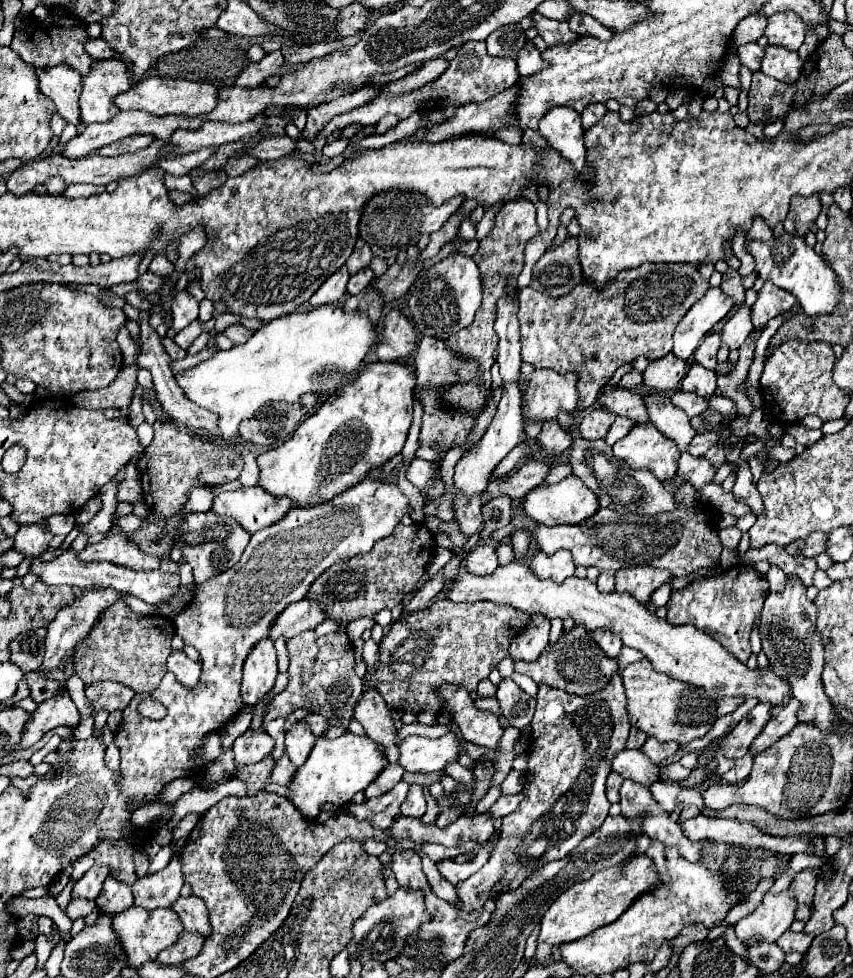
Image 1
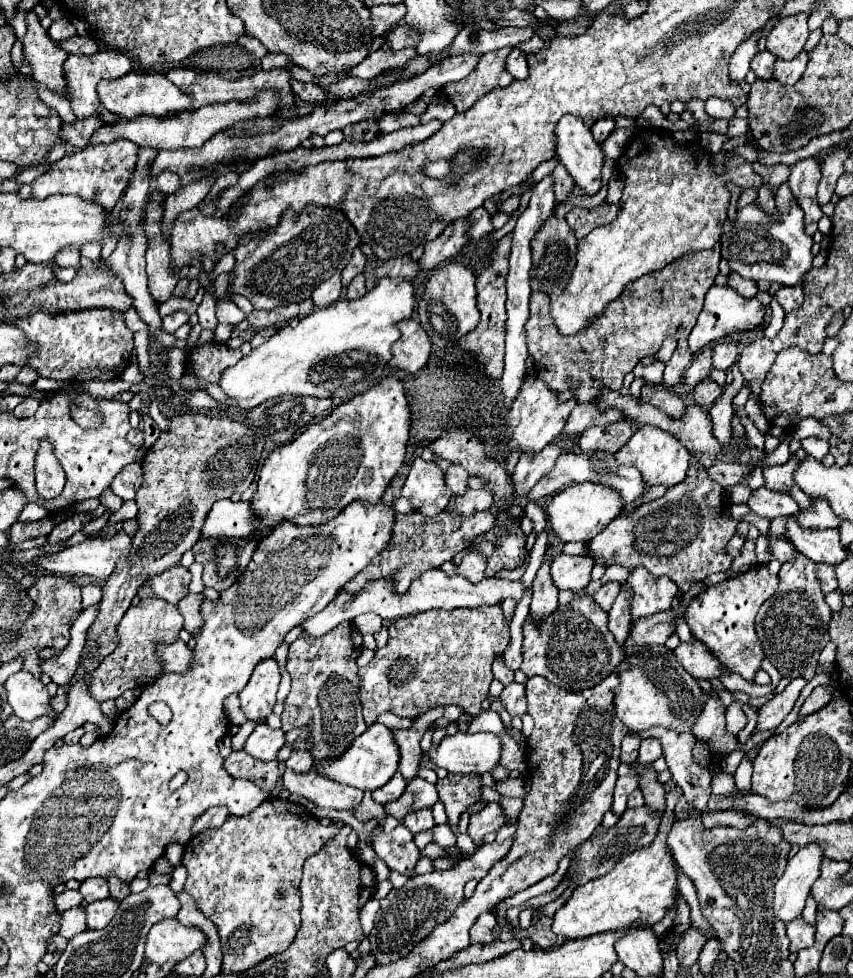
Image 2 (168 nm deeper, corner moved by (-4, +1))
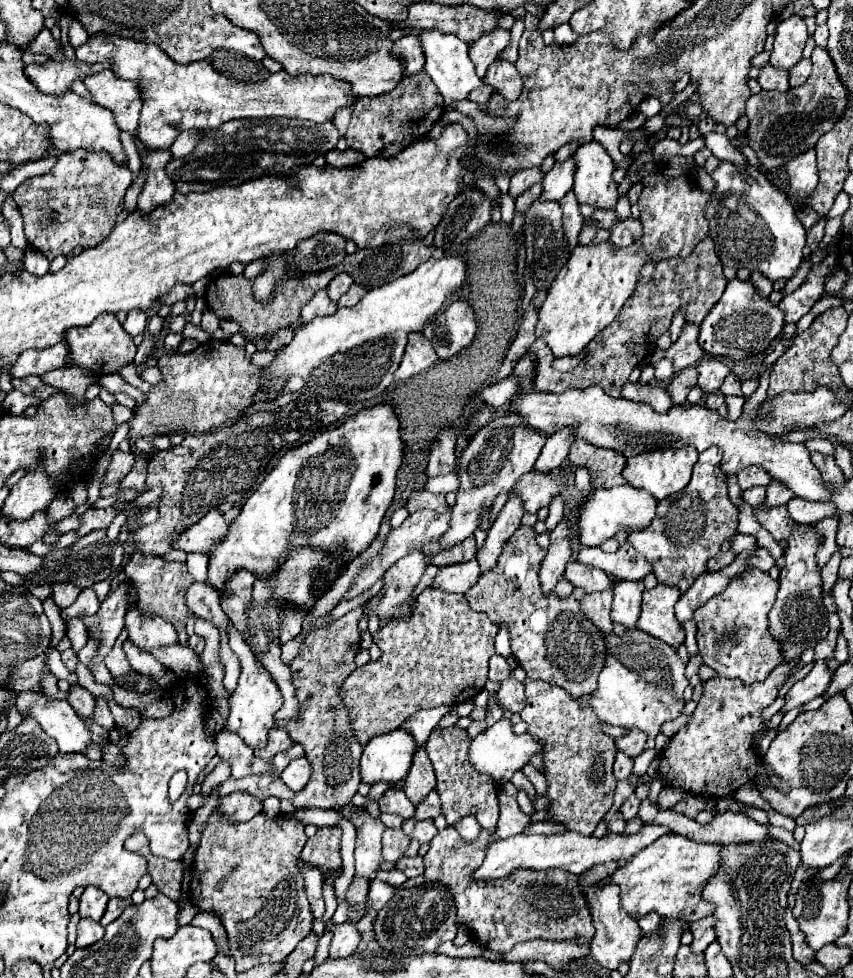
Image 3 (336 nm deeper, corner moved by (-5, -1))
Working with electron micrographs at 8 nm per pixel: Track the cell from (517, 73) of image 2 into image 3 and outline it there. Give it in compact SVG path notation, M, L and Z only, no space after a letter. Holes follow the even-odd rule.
M496 60L488 72L488 84L492 84L506 100L516 100L522 92L522 76L516 70L516 64L508 60Z

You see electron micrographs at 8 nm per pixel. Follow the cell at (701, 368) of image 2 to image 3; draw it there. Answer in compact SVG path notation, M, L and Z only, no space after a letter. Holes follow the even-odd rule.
M690 366L690 368L684 368L682 372L678 372L670 386L668 386L668 392L672 396L672 402L674 404L684 404L686 402L686 396L690 392L692 386L696 386L696 380L698 380L698 370L696 366Z

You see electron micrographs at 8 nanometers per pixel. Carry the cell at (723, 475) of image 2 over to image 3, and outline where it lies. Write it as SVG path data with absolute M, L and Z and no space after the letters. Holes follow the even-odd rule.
M756 466L740 470L740 472L736 474L736 480L738 480L738 486L740 486L742 490L748 490L748 488L752 488L752 486L768 486L768 484L770 484L768 474L766 474L762 468L756 468Z

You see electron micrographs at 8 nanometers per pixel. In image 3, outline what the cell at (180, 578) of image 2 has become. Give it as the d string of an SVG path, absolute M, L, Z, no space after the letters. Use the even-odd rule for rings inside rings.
M190 584L190 588L186 590L186 606L218 628L226 628L228 624L228 618L218 604L218 590L214 590L210 584Z

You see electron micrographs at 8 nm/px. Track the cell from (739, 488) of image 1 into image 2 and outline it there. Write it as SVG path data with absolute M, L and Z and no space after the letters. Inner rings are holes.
M767 488L755 490L751 500L747 502L747 506L751 508L751 512L755 512L763 518L769 518L769 520L777 518L777 516L793 516L801 510L789 494L773 492L773 490L767 490Z

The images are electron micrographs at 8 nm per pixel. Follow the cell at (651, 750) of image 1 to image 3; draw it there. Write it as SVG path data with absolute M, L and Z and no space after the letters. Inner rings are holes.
M628 730L628 734L624 738L616 740L616 746L618 746L618 750L622 750L628 756L636 758L636 756L640 756L646 750L646 736L644 736L644 732Z

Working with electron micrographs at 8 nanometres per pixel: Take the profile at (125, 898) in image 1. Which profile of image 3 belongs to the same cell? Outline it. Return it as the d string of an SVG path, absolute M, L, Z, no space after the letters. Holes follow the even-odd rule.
M82 918L78 922L78 938L76 938L76 948L84 948L94 944L96 940L100 940L104 936L104 926L96 920L90 918Z

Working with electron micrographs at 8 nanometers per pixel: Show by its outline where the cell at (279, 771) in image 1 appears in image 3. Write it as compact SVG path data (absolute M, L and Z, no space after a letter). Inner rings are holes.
M346 804L344 808L336 810L342 818L350 820L356 830L356 876L364 876L370 878L370 874L378 868L378 864L382 862L380 856L380 838L382 832L386 830L386 826L382 824L380 818L370 816L364 808L356 808L354 804Z

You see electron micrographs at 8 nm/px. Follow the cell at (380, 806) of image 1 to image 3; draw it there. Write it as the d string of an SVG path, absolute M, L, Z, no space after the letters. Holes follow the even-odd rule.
M432 790L420 804L416 804L414 820L426 820L426 818L436 818L440 814L440 798L438 792Z

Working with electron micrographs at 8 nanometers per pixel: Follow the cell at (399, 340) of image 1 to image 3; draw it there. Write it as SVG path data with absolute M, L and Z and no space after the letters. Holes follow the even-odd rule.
M410 332L406 352L402 356L398 370L394 372L394 378L408 380L408 378L416 376L418 372L436 364L436 360L438 360L438 356L436 356L432 344L422 336L422 332Z

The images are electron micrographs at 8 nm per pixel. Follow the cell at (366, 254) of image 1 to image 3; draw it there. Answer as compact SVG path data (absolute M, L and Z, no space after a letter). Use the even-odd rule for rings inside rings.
M348 272L338 274L338 276L330 282L330 286L328 286L328 296L330 296L334 302L338 302L338 298L350 288L352 282L354 282L354 280L352 280L352 276L350 276Z

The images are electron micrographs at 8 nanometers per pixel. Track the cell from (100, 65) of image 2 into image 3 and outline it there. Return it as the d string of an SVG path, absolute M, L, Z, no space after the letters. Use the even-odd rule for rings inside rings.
M46 60L44 64L30 64L26 66L26 74L30 80L50 96L64 96L74 82L82 82L86 76L92 76L94 72L112 68L112 62L100 62L100 64L88 64L80 60Z

